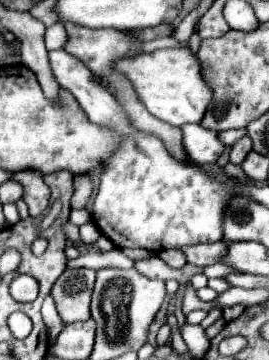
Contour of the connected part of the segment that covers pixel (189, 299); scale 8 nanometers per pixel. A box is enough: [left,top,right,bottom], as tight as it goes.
[183,284,215,314]

